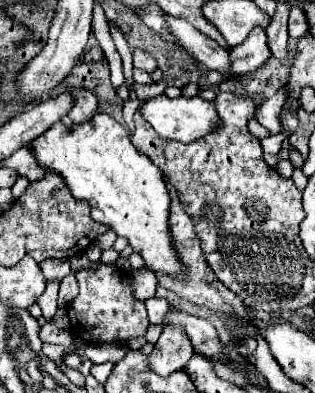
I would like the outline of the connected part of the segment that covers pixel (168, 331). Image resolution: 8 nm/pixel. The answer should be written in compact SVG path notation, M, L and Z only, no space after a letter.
M163 326L163 334L149 354L149 368L159 376L183 370L195 354L189 338L179 326Z

